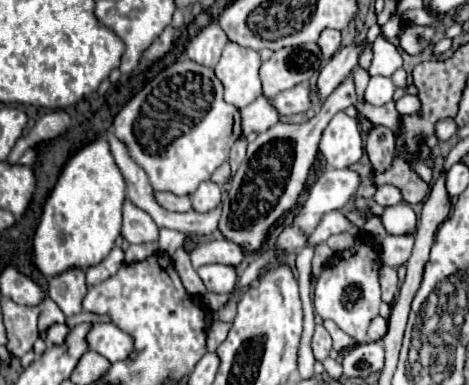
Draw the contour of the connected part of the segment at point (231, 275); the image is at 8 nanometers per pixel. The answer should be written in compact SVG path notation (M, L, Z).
M213 263L213 265L199 267L197 273L203 279L207 291L213 291L213 293L231 291L235 287L235 283L237 283L237 269L233 265Z

